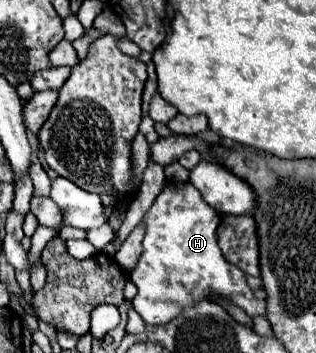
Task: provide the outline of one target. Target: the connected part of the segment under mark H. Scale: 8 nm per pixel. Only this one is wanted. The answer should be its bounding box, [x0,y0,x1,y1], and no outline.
[132,182,266,324]

